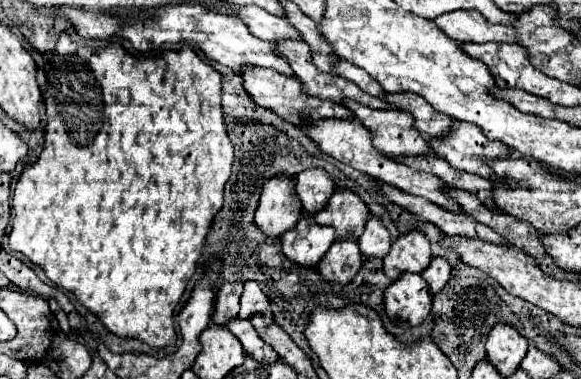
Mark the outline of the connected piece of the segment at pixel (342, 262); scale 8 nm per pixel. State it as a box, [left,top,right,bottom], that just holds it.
[318,236,364,288]

